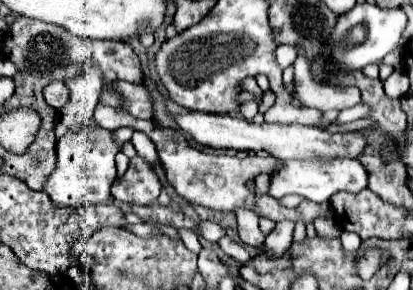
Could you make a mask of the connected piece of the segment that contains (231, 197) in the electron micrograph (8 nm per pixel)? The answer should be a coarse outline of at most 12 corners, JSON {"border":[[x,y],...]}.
{"border":[[98,104],[94,122],[160,144],[168,182],[190,204],[254,210],[248,188],[278,160],[204,154],[174,128]]}

